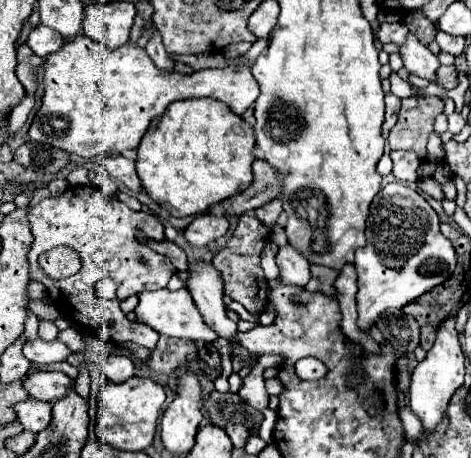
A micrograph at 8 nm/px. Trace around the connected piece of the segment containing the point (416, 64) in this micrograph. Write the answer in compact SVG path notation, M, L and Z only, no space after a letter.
M413 34L407 36L407 42L401 46L401 52L399 52L399 54L401 54L401 58L403 58L405 68L407 68L411 74L421 76L421 78L425 78L425 80L437 84L443 92L447 92L447 90L439 84L439 80L435 78L435 70L439 68L439 58L437 58L427 46L423 46Z

